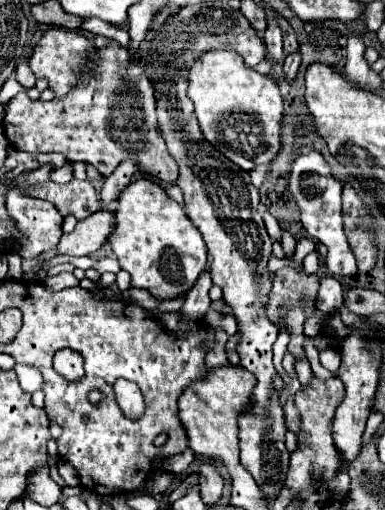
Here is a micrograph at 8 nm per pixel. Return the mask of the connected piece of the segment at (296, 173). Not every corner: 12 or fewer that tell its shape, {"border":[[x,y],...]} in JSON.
{"border":[[298,154],[288,188],[328,272],[358,270],[342,222],[342,184],[326,158]]}

